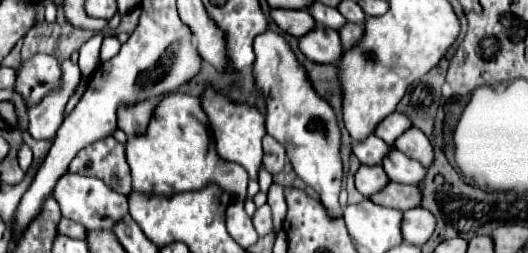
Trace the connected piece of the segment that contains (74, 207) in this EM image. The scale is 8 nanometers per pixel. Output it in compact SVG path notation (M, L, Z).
M67 170L67 174L63 174L63 178L59 178L51 196L59 202L63 218L79 222L89 230L113 228L127 214L127 196L121 196L121 194L113 192L99 178L71 174L69 170Z

